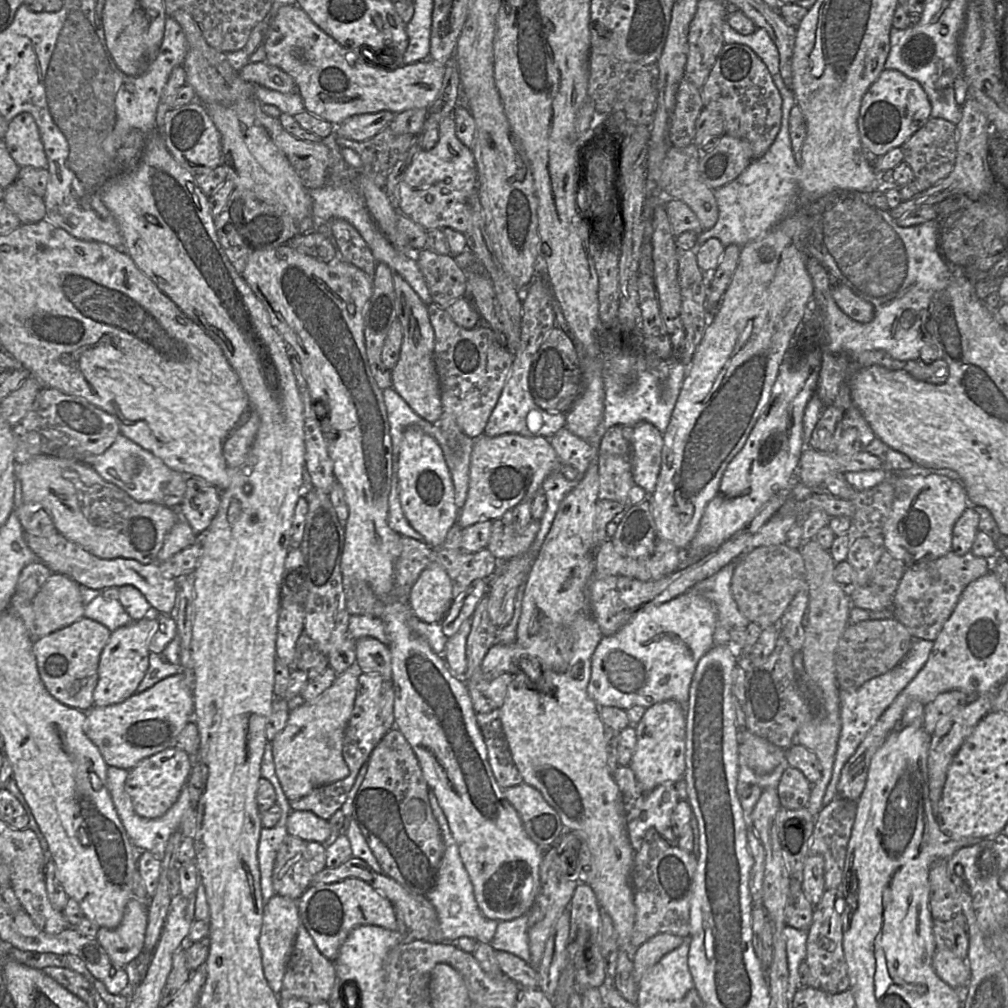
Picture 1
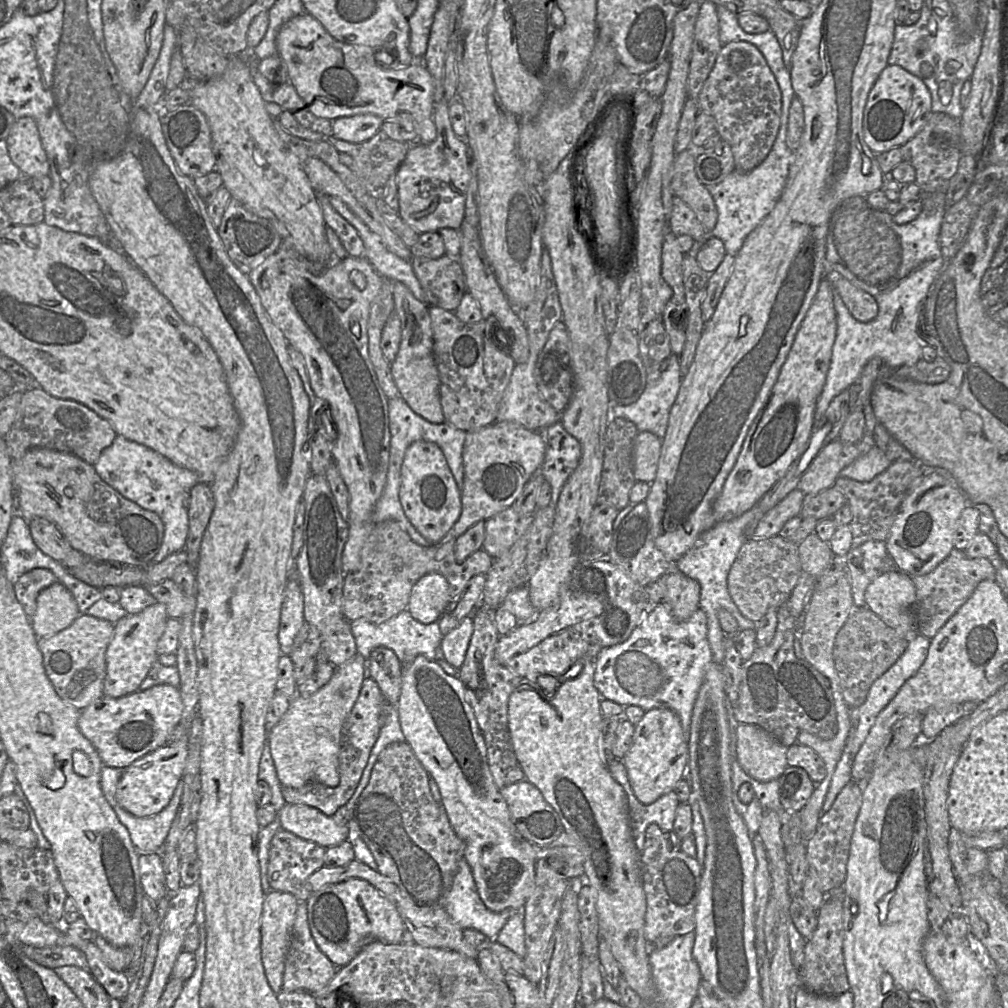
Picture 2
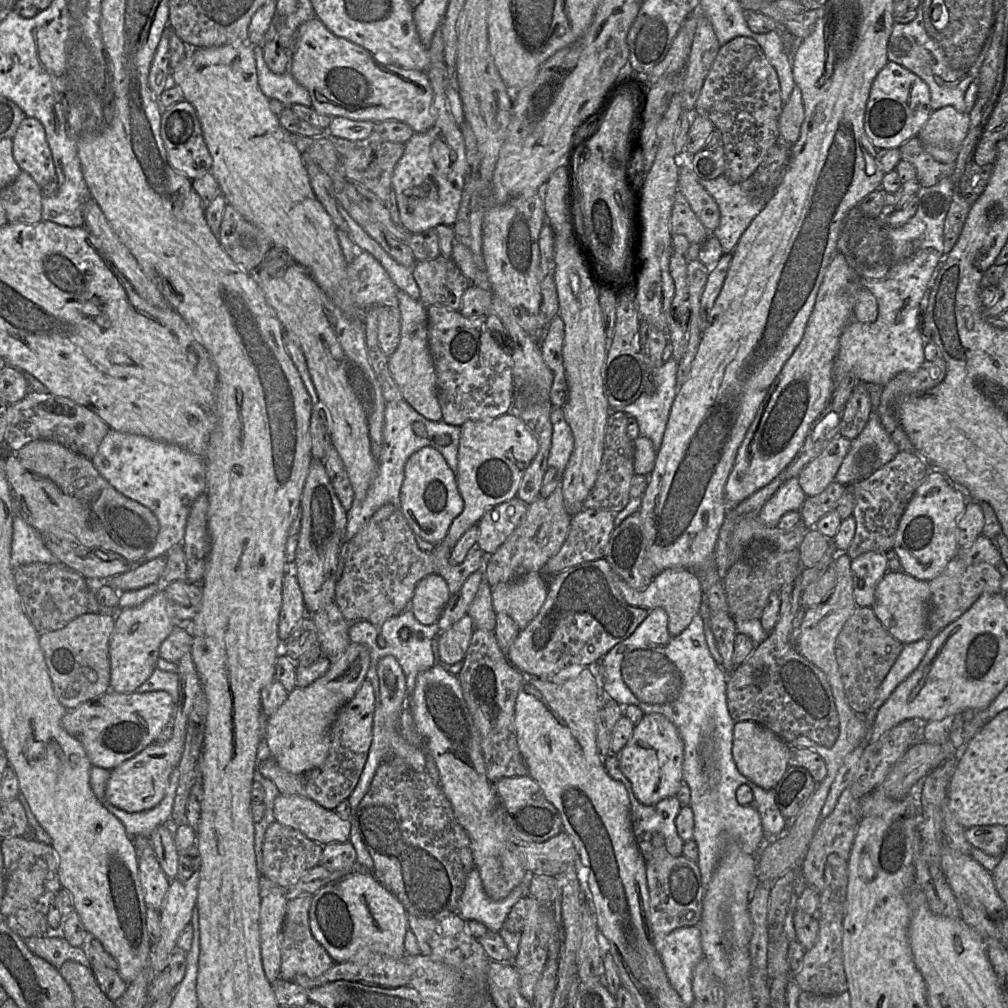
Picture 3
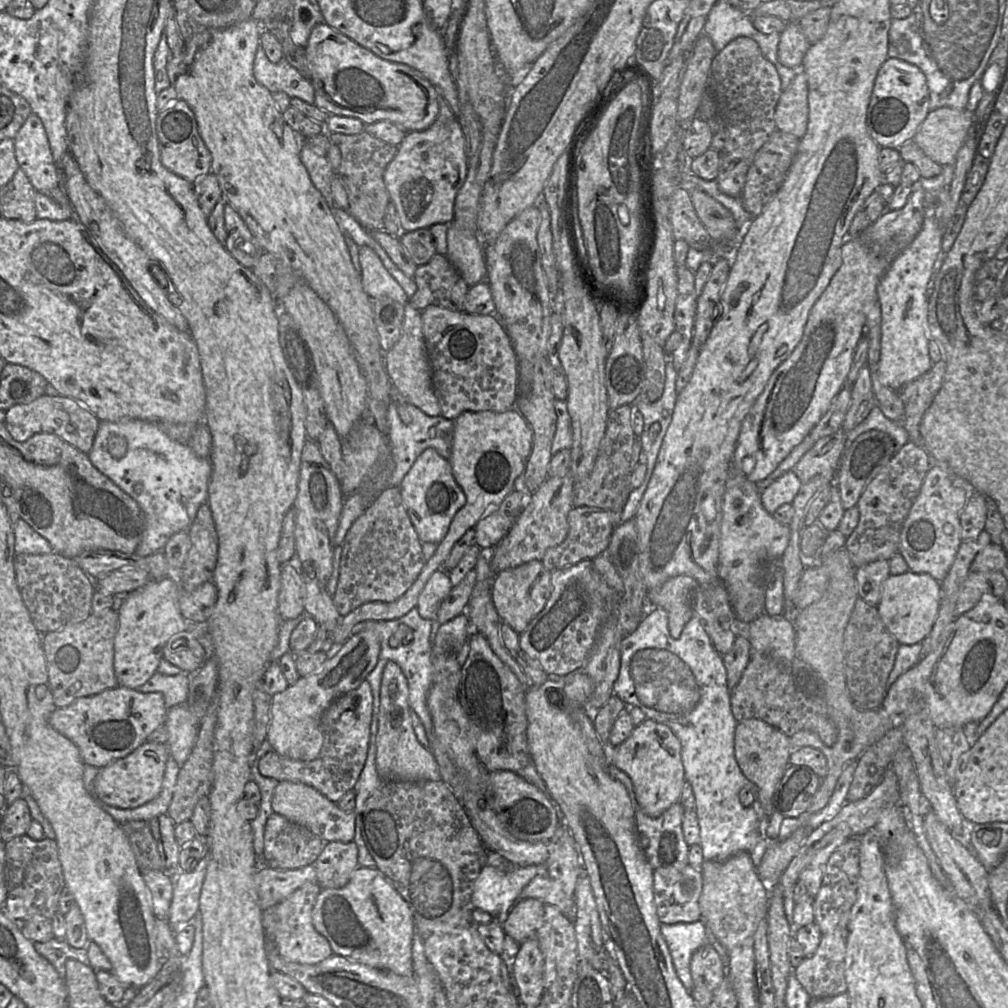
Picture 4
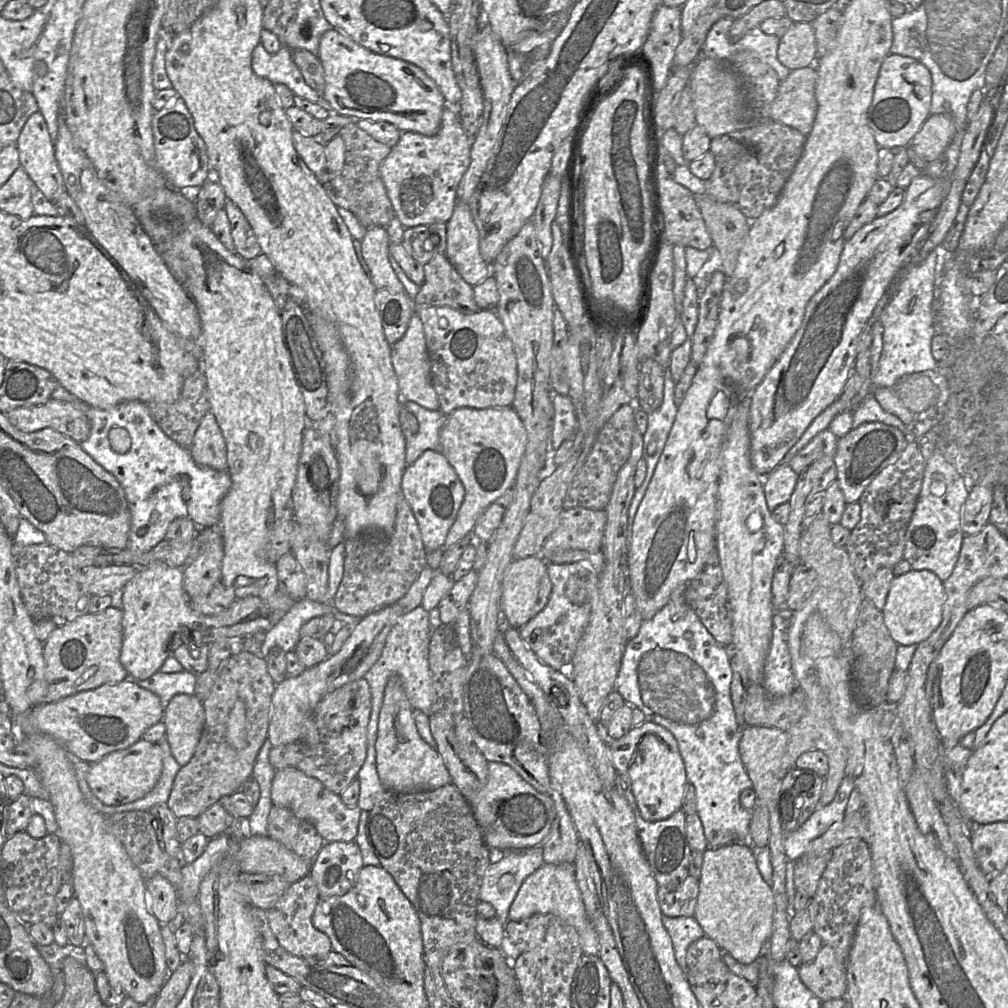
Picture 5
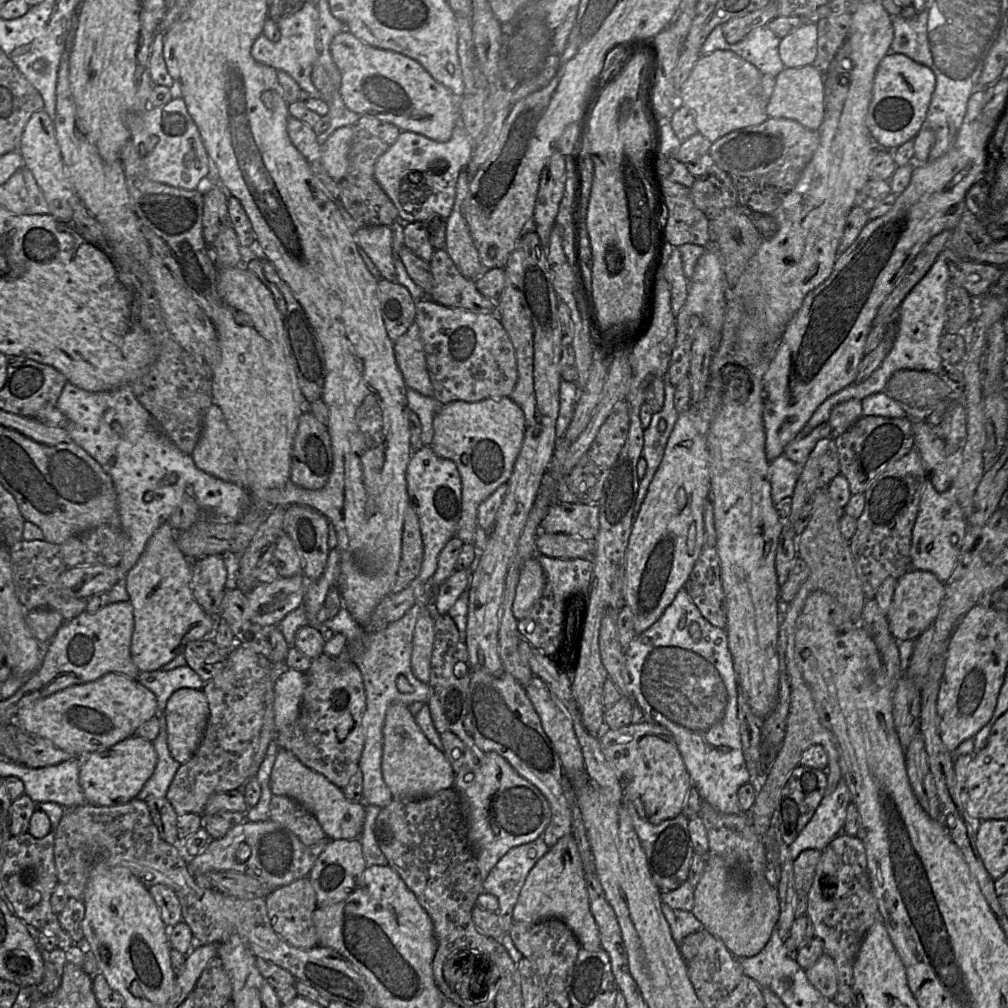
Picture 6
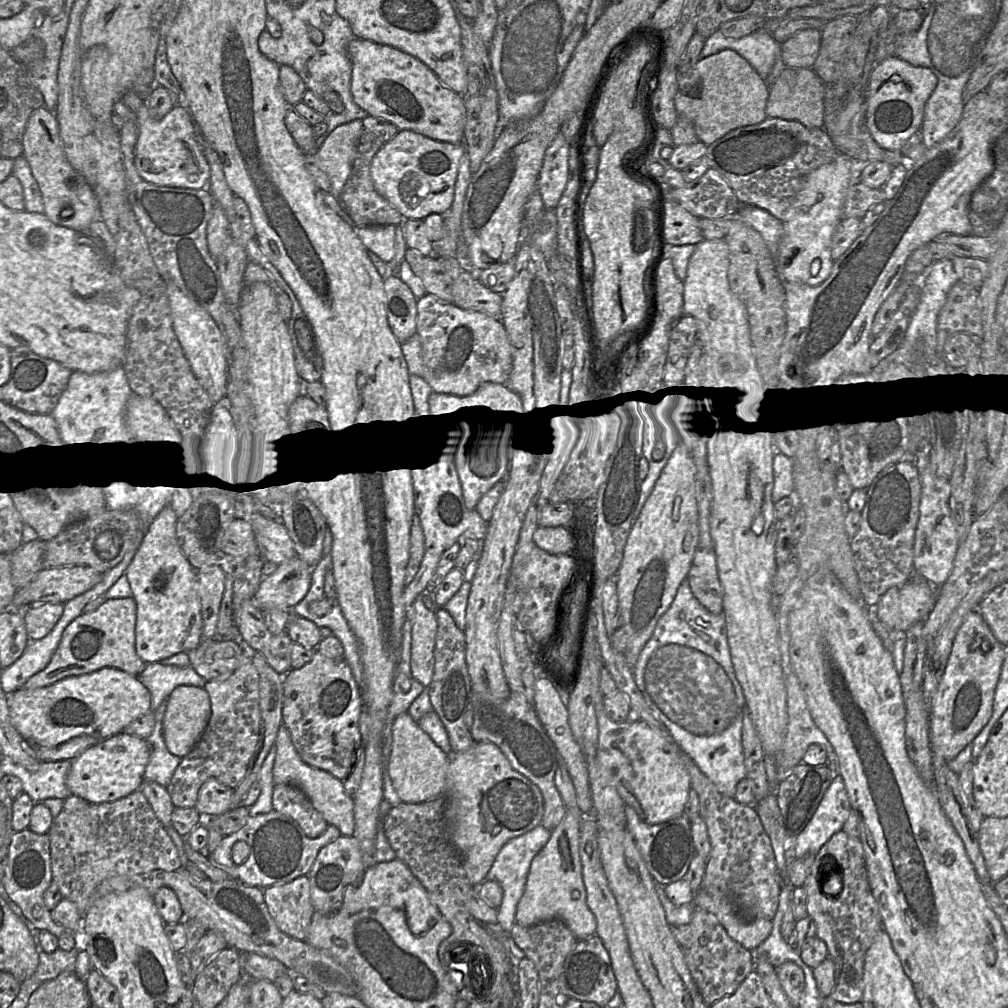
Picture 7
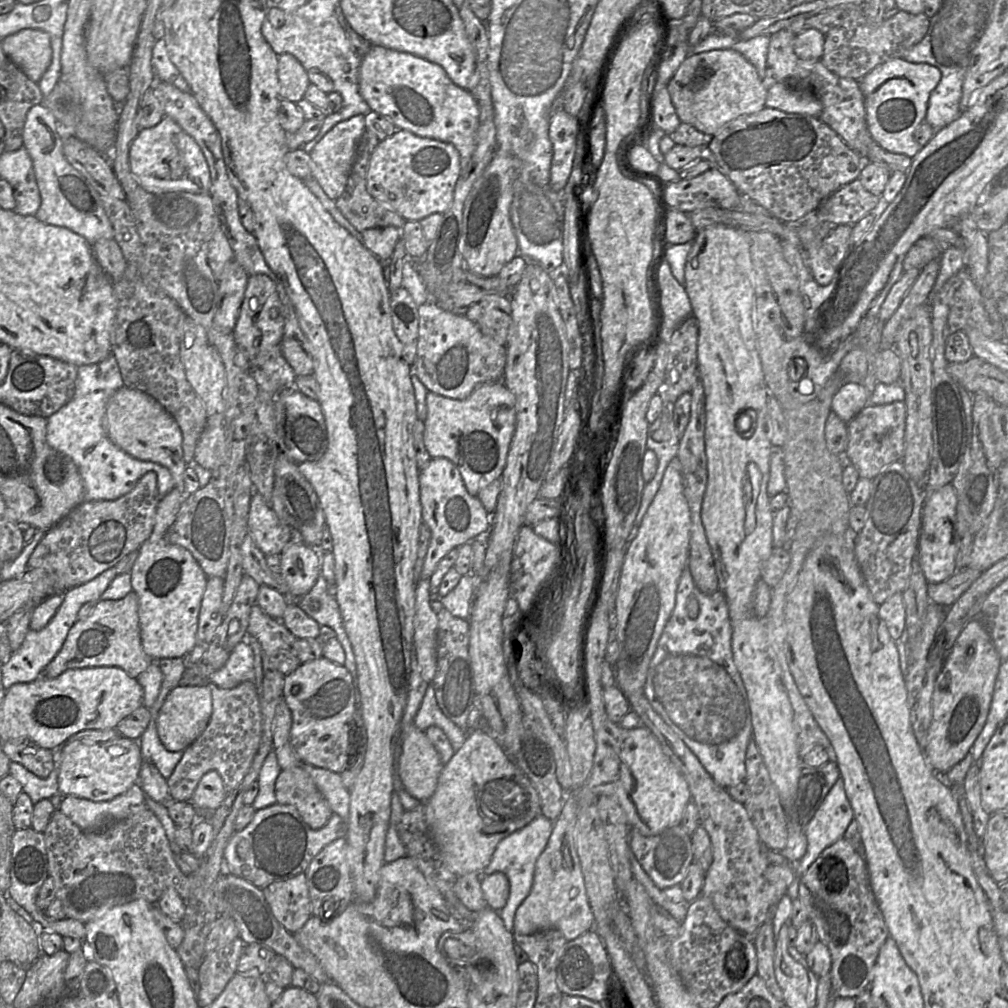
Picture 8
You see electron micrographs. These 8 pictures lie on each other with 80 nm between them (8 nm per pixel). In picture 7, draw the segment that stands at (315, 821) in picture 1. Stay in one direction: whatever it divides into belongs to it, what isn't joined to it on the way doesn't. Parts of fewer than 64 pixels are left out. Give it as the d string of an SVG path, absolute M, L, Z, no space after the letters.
M283 724L279 727L274 746L276 747L272 770L274 784L291 784L298 787L329 825L336 826L342 836L352 836L354 831L354 802L353 798L345 792L343 781L324 770L306 764L295 750L289 730Z

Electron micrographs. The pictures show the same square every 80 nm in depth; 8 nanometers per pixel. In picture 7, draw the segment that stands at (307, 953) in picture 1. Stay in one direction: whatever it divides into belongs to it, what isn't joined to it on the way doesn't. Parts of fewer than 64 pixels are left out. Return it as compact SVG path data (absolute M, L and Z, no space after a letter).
M307 875L263 889L268 911L277 927L286 935L303 941L314 908Z

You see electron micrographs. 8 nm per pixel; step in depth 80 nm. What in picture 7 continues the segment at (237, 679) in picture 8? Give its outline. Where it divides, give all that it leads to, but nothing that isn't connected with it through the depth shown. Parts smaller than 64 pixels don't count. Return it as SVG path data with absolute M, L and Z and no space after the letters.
M206 638L187 653L189 665L207 682L229 677L244 651L238 639Z

